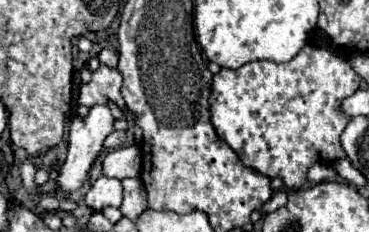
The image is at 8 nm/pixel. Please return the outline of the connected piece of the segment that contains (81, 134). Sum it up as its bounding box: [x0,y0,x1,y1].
[48,105,114,193]

